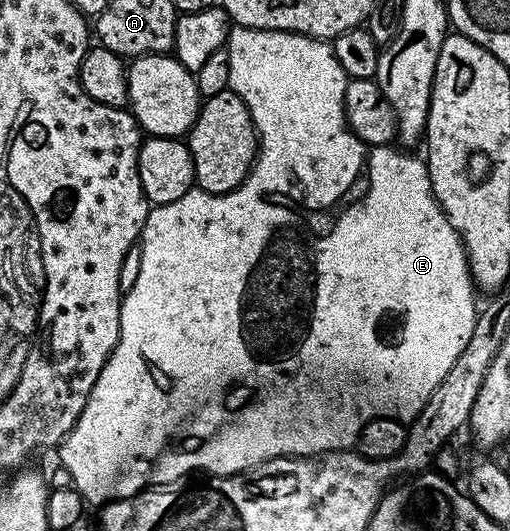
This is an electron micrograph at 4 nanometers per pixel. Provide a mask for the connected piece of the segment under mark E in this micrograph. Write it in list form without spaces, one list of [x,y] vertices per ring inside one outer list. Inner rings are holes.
[[[234,26],[229,32],[227,50],[231,61],[231,77],[229,85],[238,97],[247,105],[251,113],[251,121],[259,136],[257,158],[249,176],[243,180],[233,191],[225,195],[212,195],[201,188],[194,187],[186,195],[179,197],[179,201],[171,201],[167,205],[156,205],[150,210],[145,227],[141,231],[139,244],[142,251],[142,260],[139,262],[139,275],[129,291],[124,292],[121,301],[121,316],[119,317],[119,337],[115,349],[109,355],[109,360],[103,365],[91,393],[87,397],[85,408],[75,421],[60,444],[61,463],[69,474],[68,482],[77,488],[81,498],[86,504],[104,505],[110,499],[126,499],[146,489],[161,489],[166,485],[177,485],[180,479],[193,475],[196,471],[206,471],[209,477],[237,477],[242,473],[249,473],[252,467],[260,463],[269,463],[272,459],[284,460],[286,457],[321,457],[326,453],[341,453],[356,444],[359,433],[367,421],[379,417],[391,417],[402,421],[416,419],[418,413],[425,408],[425,402],[435,393],[435,389],[451,373],[451,365],[455,365],[456,355],[467,349],[467,341],[471,341],[471,333],[477,324],[479,303],[473,300],[475,284],[469,273],[469,260],[465,257],[465,246],[461,243],[461,236],[451,225],[445,211],[433,196],[433,186],[429,180],[429,168],[424,158],[416,159],[413,155],[404,155],[396,151],[396,146],[368,147],[354,131],[349,130],[349,122],[345,119],[345,85],[347,76],[343,66],[336,60],[332,46],[324,39],[313,39],[310,35],[296,35],[290,31],[256,31],[250,27]],[[281,223],[286,223],[285,231],[289,240],[281,239]]]

